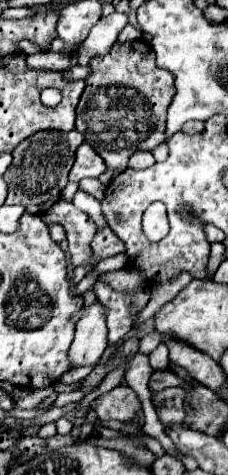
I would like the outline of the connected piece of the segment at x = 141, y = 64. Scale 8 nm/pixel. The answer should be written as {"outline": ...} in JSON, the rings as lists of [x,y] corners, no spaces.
{"outline":[[[133,41],[133,43],[115,43],[111,47],[109,53],[105,55],[97,55],[97,59],[91,59],[89,61],[93,73],[85,79],[87,87],[79,99],[79,105],[77,105],[77,121],[75,121],[75,129],[79,129],[85,137],[85,141],[91,145],[91,147],[119,147],[119,149],[127,149],[129,153],[133,153],[133,149],[137,151],[153,151],[157,145],[161,145],[165,141],[165,115],[167,115],[167,109],[169,109],[169,103],[173,101],[173,95],[175,95],[175,85],[173,85],[173,75],[169,75],[169,71],[163,71],[161,67],[157,67],[155,63],[155,55],[153,55],[153,49],[145,43],[145,41]]]}

